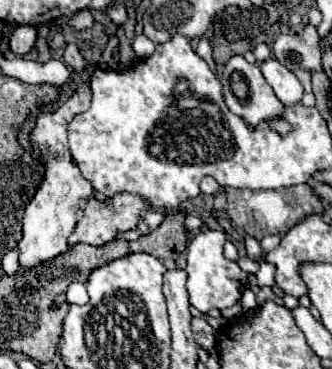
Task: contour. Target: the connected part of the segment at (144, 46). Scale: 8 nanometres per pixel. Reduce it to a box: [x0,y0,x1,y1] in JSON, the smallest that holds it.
[132,34,156,60]

